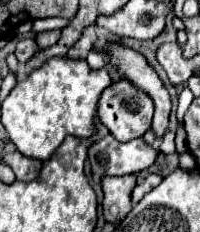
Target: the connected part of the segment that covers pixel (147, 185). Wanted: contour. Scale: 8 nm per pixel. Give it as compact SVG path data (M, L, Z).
M149 174L149 176L145 176L145 178L135 186L135 190L133 190L133 194L131 194L133 204L137 204L137 202L139 202L149 190L153 190L161 180L163 180L163 178L161 178L159 174Z

